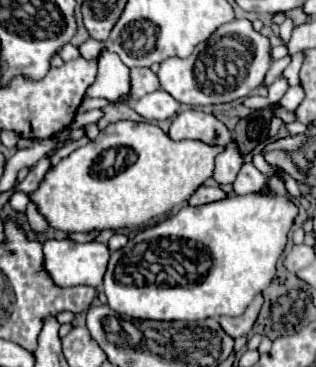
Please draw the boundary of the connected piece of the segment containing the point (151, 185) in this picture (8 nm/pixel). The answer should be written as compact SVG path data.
M119 121L105 127L95 141L75 149L57 167L45 173L39 189L29 197L37 203L51 227L79 233L91 229L138 229L147 224L151 217L163 215L173 207L181 205L191 197L209 177L213 177L215 157L223 151L221 145L207 145L203 141L173 141L153 123Z

